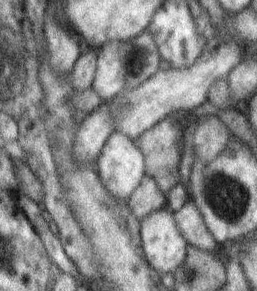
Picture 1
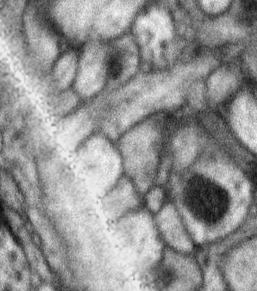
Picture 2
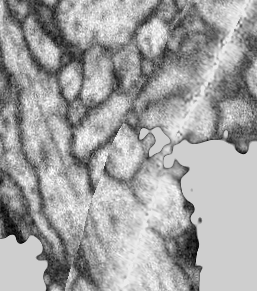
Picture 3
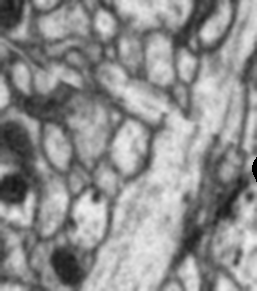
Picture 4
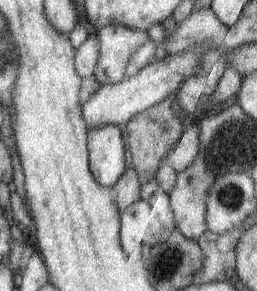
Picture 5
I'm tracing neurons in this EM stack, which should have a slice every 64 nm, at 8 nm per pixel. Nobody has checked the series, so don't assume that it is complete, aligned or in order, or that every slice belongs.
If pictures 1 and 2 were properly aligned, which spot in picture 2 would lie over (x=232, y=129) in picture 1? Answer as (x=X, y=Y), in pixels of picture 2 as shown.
(x=211, y=132)

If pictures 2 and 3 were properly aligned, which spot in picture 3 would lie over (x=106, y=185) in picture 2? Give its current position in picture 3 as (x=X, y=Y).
(x=130, y=168)

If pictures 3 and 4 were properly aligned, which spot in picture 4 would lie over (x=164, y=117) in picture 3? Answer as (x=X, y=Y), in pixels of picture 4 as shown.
(x=87, y=119)

